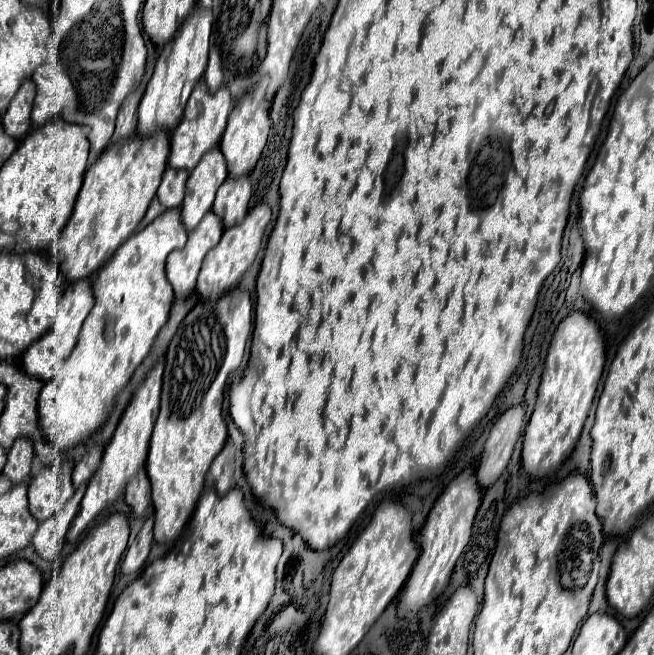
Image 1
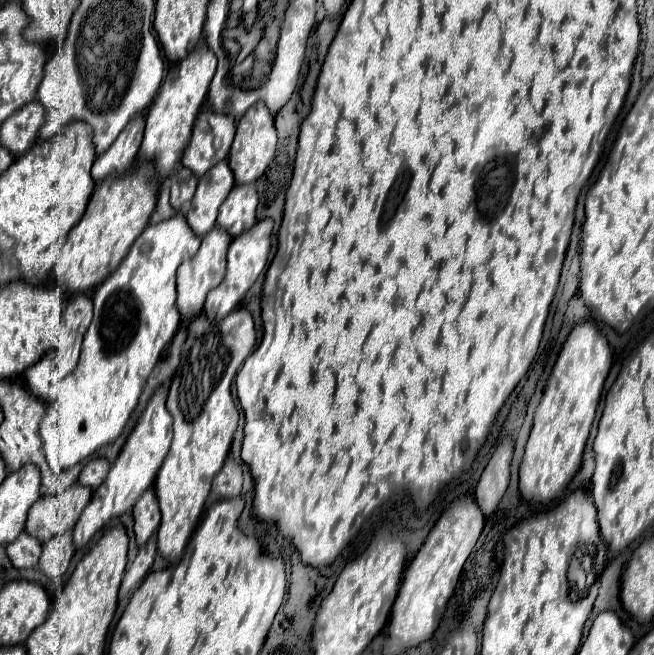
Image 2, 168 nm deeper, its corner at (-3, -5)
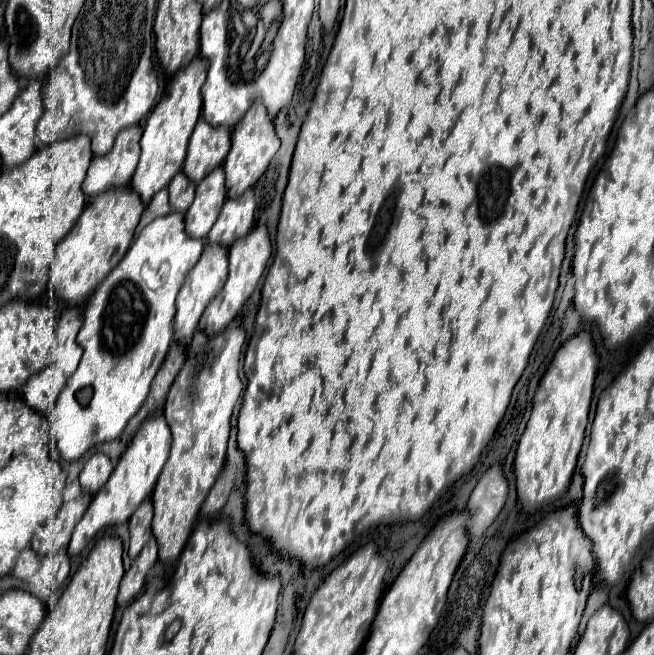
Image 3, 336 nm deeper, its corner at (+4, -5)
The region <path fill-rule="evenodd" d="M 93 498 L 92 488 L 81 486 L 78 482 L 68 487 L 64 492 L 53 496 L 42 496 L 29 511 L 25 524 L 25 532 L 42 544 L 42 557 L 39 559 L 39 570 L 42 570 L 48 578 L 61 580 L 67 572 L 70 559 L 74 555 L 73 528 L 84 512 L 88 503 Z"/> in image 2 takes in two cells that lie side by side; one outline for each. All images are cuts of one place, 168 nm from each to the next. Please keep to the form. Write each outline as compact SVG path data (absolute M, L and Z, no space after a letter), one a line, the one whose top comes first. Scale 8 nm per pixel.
M78 482L64 492L42 496L29 511L25 532L41 544L73 529L93 498L92 488Z
M68 530L63 535L53 536L47 543L42 544L42 557L39 559L39 570L48 578L61 580L67 572L70 559L74 555L72 547L73 530Z

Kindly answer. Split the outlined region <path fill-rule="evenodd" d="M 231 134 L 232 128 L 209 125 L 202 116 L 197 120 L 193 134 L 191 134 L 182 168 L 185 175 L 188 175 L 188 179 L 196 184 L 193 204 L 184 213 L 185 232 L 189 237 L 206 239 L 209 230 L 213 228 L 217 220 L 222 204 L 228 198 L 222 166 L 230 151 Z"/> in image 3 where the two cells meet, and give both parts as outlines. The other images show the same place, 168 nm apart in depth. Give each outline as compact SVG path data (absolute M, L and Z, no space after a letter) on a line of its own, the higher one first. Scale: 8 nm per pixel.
M202 116L189 139L183 168L193 183L199 183L214 168L223 166L230 151L232 128L212 126Z
M222 166L196 183L195 198L184 213L185 232L189 237L206 239L225 203L228 189Z

